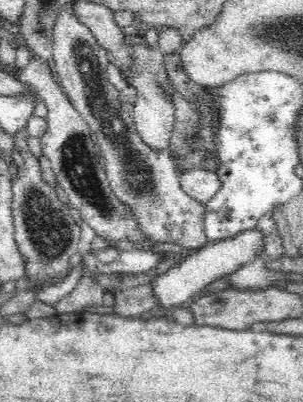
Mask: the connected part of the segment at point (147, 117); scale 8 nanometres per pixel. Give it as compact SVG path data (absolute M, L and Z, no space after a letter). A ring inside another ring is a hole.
M131 44L133 48L133 77L128 85L136 89L137 99L131 114L136 125L136 130L139 132L141 139L155 150L165 150L169 145L169 140L174 130L176 121L176 107L170 100L170 95L174 92L175 87L167 78L163 57L165 54L158 48L155 49L149 46L136 46Z

